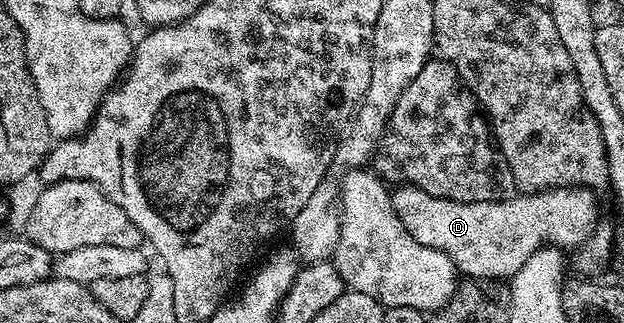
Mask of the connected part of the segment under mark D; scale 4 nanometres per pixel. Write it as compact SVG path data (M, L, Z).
M399 185L393 191L394 207L396 208L396 216L400 216L400 224L404 224L404 228L408 228L408 232L412 232L412 236L416 240L420 240L420 244L424 244L428 248L436 248L440 252L444 252L453 260L455 266L466 278L496 278L499 280L509 280L514 277L516 272L520 272L520 268L524 268L528 256L532 256L541 250L544 246L553 246L555 248L577 248L593 236L598 222L598 200L594 196L595 191L590 188L571 188L568 186L558 186L555 190L541 190L536 194L519 193L517 196L504 200L503 202L453 202L452 200L444 200L432 196L428 192L424 192L415 186Z

